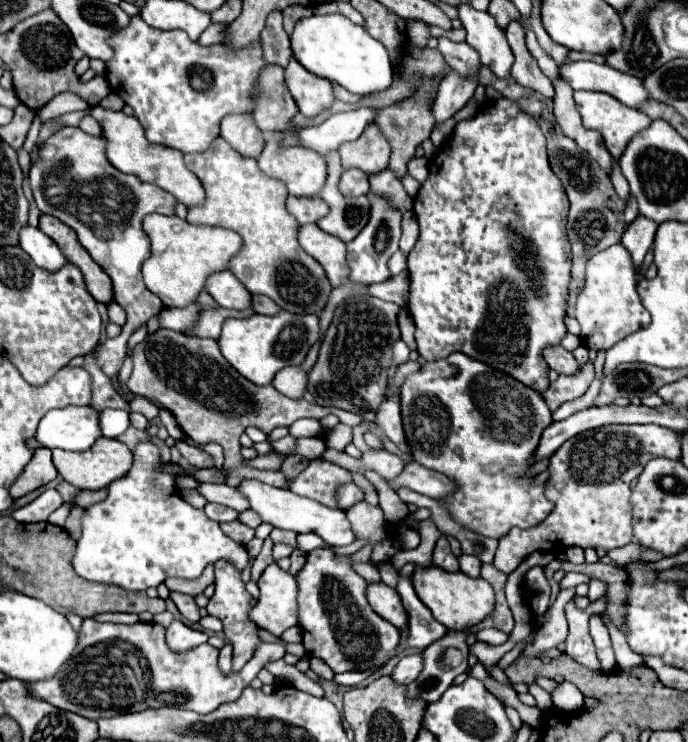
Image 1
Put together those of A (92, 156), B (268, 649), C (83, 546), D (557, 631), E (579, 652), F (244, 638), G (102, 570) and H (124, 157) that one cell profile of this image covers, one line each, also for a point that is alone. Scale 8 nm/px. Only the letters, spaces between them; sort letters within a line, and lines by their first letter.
A
B
C G
D
E
F
H

